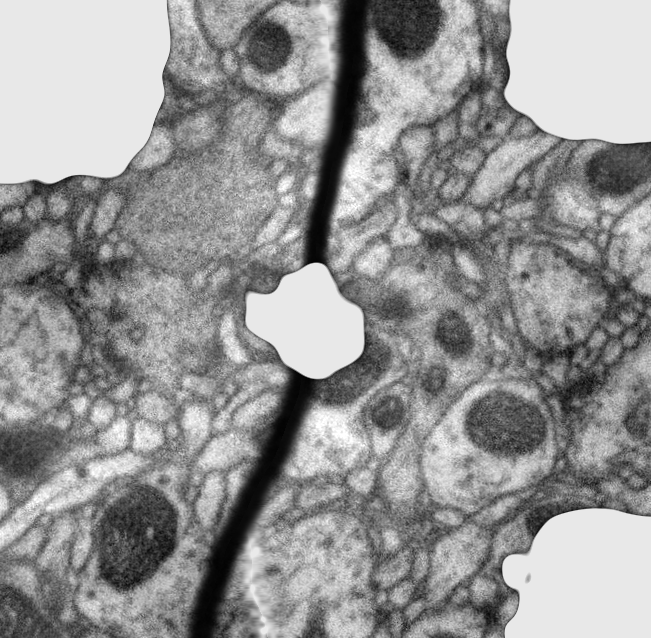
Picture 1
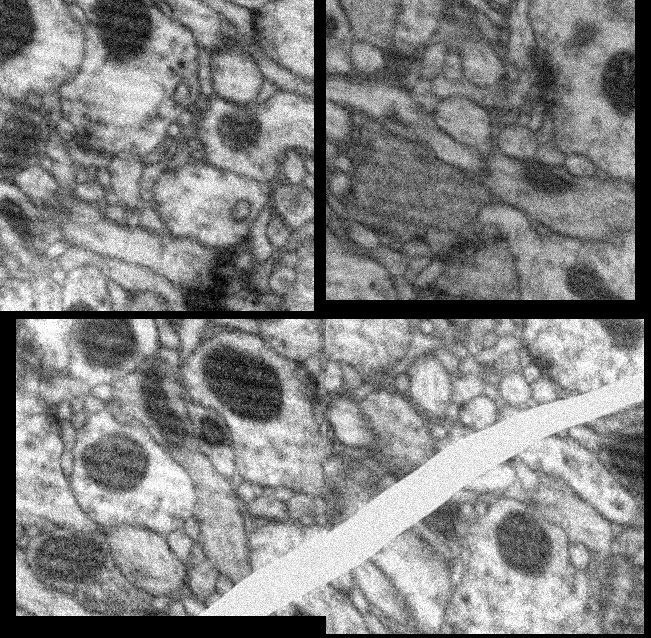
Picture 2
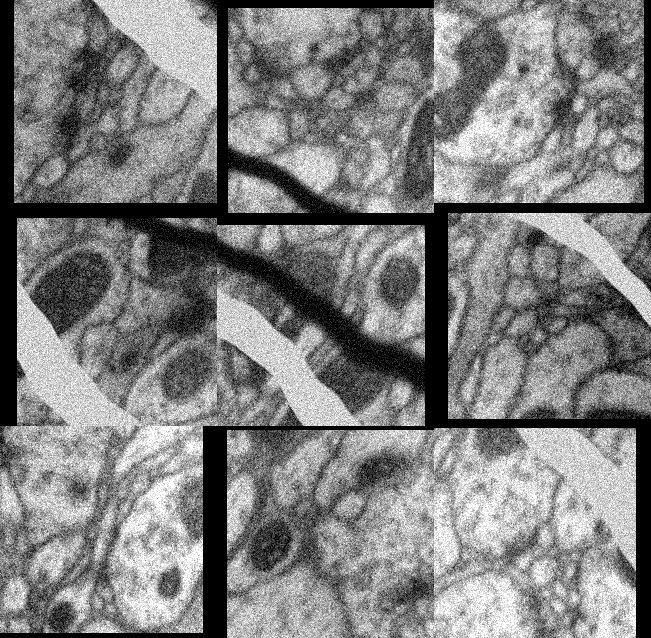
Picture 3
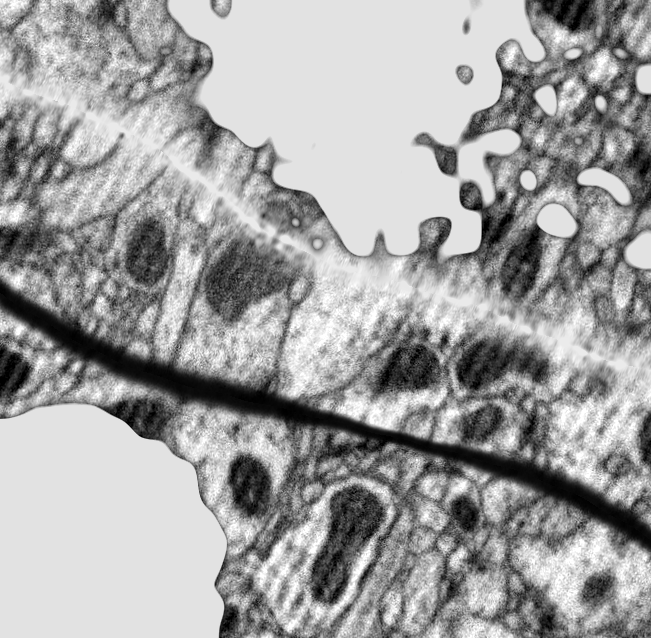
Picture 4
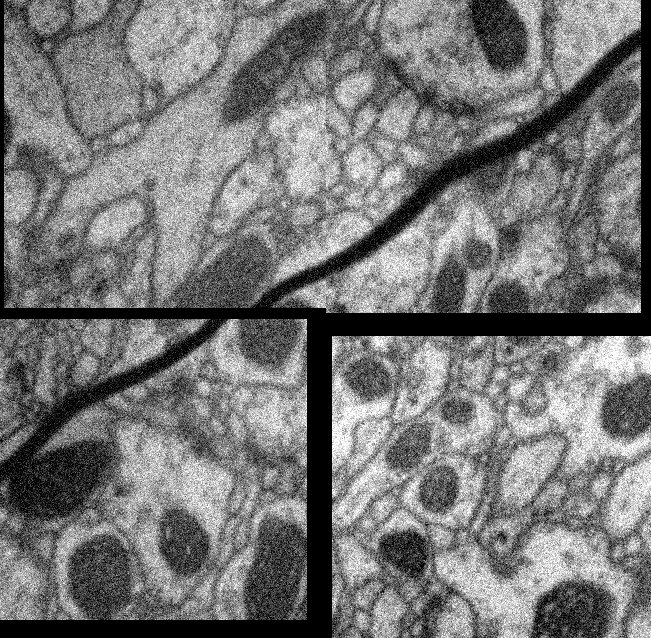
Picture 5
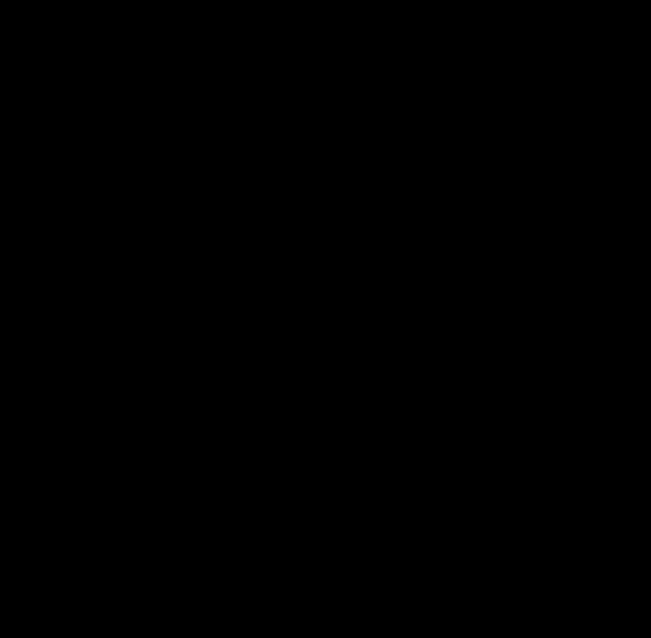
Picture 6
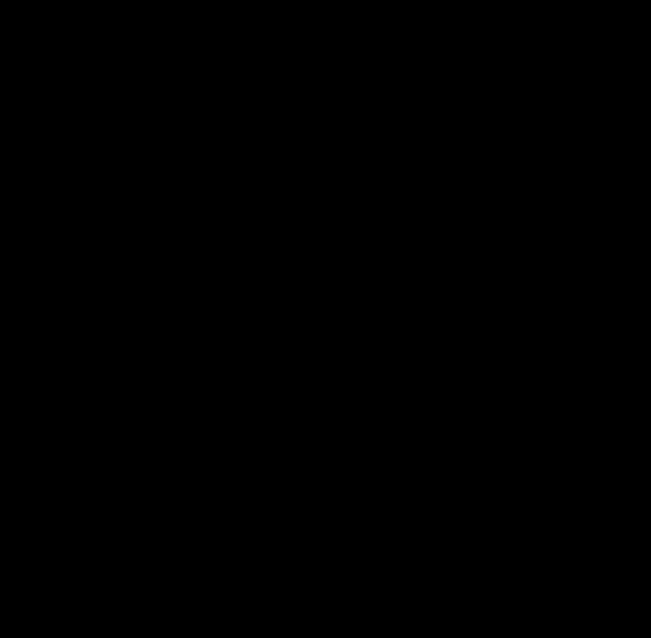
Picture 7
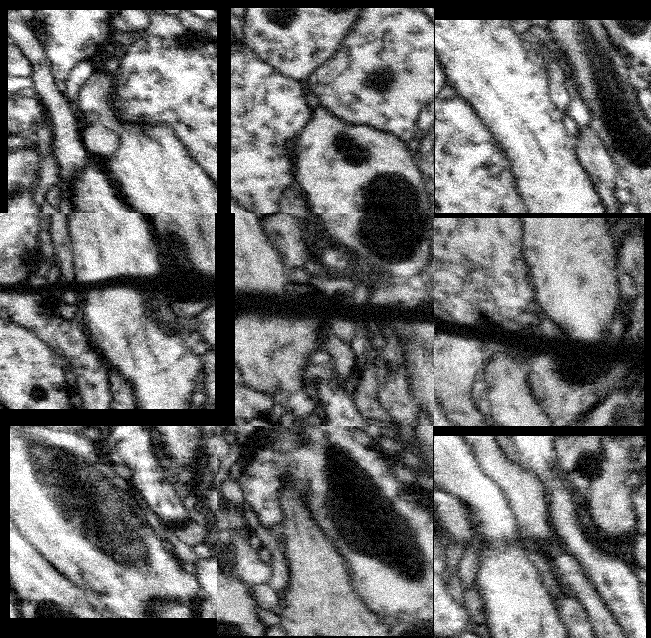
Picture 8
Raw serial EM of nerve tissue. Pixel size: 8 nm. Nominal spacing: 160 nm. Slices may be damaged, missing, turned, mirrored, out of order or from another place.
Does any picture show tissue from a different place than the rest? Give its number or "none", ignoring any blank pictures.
8

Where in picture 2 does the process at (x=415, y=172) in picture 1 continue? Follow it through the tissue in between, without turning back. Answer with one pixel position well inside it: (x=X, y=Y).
(x=125, y=170)

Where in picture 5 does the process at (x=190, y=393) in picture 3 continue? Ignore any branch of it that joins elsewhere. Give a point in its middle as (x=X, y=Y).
(x=447, y=494)

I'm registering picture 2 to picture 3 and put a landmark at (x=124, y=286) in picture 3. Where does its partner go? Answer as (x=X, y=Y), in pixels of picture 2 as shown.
(x=177, y=380)

